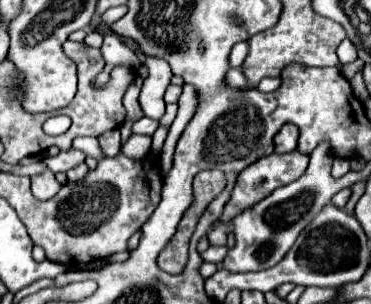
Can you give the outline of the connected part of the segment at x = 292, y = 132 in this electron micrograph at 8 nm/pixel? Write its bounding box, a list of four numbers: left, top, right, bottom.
[273,124,299,152]

